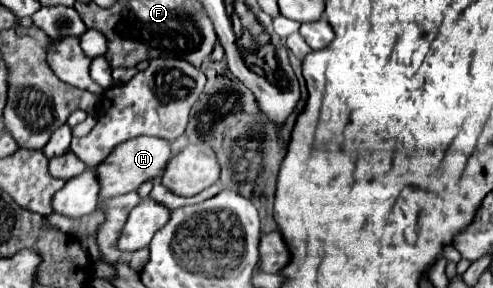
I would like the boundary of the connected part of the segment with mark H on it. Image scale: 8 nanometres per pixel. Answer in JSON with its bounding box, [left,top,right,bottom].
[93,136,171,198]

